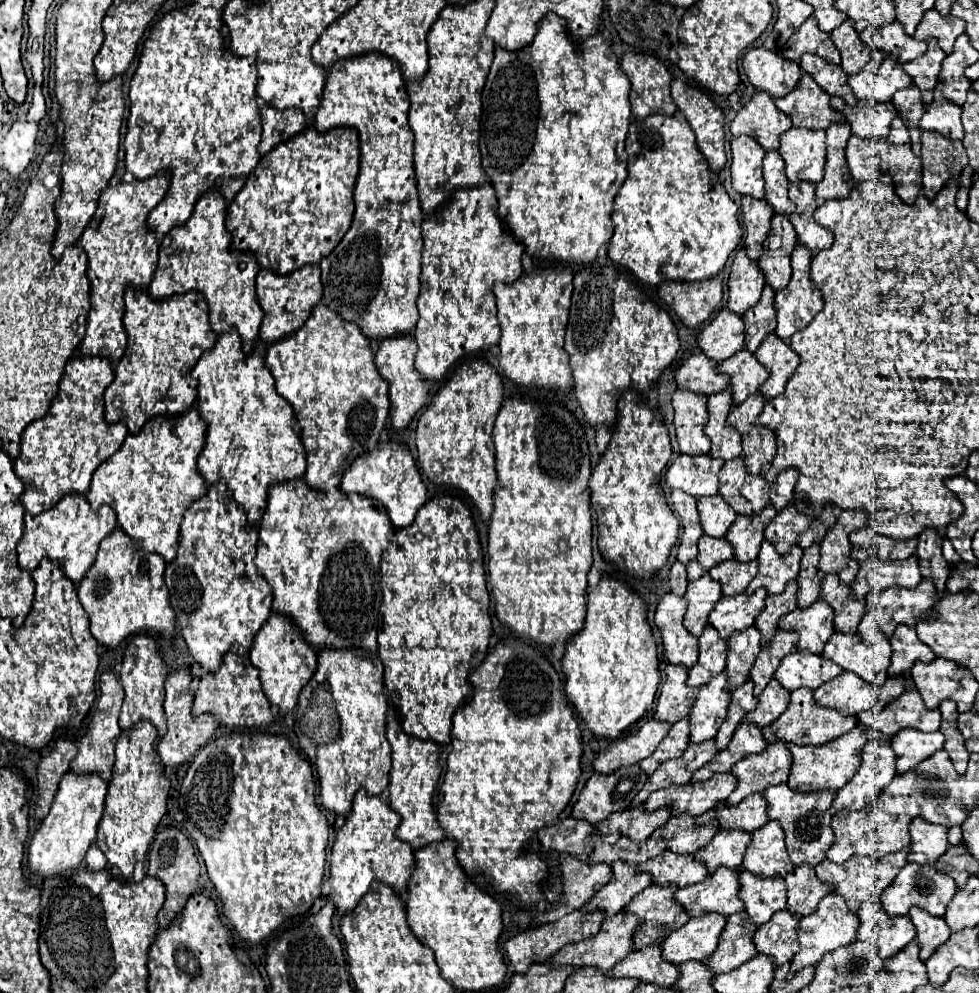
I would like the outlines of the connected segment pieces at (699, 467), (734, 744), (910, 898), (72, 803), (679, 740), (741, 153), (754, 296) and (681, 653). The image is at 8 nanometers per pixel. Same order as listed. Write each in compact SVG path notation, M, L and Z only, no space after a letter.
M680 454L666 472L666 482L670 488L680 488L694 498L718 494L718 470L722 460L714 460L708 454Z
M744 722L736 728L734 738L728 744L728 748L718 752L718 756L714 756L706 766L702 766L694 772L692 782L708 780L708 778L712 778L714 772L730 772L730 768L738 760L742 760L746 754L750 754L750 752L758 754L764 748L766 748L766 738L762 734L762 728L754 722Z
M906 864L900 870L900 874L894 878L894 882L884 890L882 904L888 914L908 914L910 906L918 906L918 908L930 912L932 916L944 916L946 906L950 904L950 900L954 898L956 892L958 892L956 882L950 876L938 872L934 866Z
M70 772L64 774L52 808L28 846L28 868L34 876L54 878L82 864L90 844L96 840L96 828L104 814L106 792L108 786L100 778L74 778Z
M690 716L682 718L680 722L676 722L668 736L658 744L658 750L654 750L648 758L644 758L640 764L642 764L642 770L652 774L658 764L662 764L664 760L670 760L670 758L678 758L684 754L684 750L688 748L690 744Z
M734 136L732 146L732 186L738 194L764 198L762 158L764 148L750 136Z
M740 248L732 262L732 272L728 278L728 308L736 314L744 314L748 308L752 308L762 294L762 288L766 284L766 276L762 274L756 260L750 260L746 256L746 250Z
M666 592L656 608L656 616L654 616L654 624L658 626L660 634L662 634L662 644L664 644L664 650L666 650L666 658L670 664L684 664L684 666L694 666L700 650L698 650L698 638L694 634L690 634L684 624L682 624L682 618L684 618L684 612L686 612L686 600L684 596L676 596L674 592Z

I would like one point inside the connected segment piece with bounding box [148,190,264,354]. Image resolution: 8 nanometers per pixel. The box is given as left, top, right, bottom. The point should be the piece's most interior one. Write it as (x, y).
(197, 256)

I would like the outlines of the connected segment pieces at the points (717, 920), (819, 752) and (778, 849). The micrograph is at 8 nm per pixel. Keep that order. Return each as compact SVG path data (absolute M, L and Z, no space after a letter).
M706 912L698 918L690 918L680 930L674 930L662 944L662 956L672 964L686 960L706 960L714 954L718 938L728 918L724 914Z
M854 726L850 732L822 744L822 746L798 746L790 744L788 750L792 752L792 770L790 770L790 786L796 790L822 790L822 788L832 788L838 790L842 788L852 774L860 768L862 762L862 748L868 744L868 730L864 726Z
M770 820L760 830L754 830L742 868L760 876L786 876L794 870L786 854L784 830L778 826L778 820Z

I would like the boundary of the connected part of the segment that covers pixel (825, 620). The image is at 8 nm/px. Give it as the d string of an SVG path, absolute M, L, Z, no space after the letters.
M816 600L808 608L796 608L790 614L784 614L778 622L778 628L796 630L800 634L796 648L820 654L834 630L834 610L826 600Z

